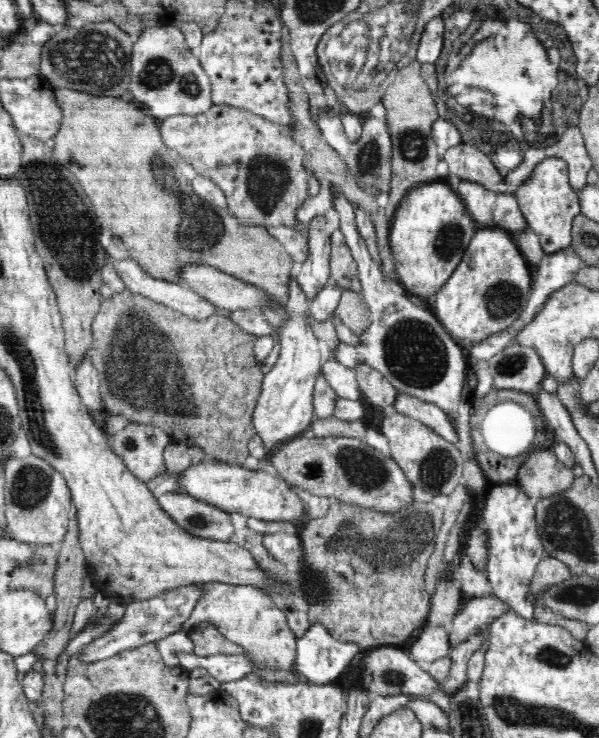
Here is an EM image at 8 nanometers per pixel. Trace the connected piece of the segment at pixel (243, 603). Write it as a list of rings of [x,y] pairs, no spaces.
[[[217,582],[198,583],[203,590],[182,626],[182,631],[189,631],[202,622],[214,624],[224,639],[243,648],[245,656],[255,664],[253,675],[266,684],[298,684],[312,681],[298,677],[292,666],[296,662],[297,638],[286,623],[286,613],[274,605],[274,601],[253,586],[224,584]]]

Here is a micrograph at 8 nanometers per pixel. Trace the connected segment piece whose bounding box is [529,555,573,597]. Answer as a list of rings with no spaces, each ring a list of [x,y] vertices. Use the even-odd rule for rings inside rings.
[[[545,556],[536,567],[529,586],[529,592],[534,593],[534,597],[545,594],[545,588],[553,584],[568,580],[573,574],[562,561],[554,557]]]

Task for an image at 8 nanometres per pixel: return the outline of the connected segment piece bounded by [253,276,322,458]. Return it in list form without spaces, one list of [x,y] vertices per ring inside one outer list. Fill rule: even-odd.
[[[290,276],[290,286],[285,298],[285,312],[288,312],[288,320],[284,322],[277,335],[280,356],[274,368],[264,375],[262,393],[256,402],[253,415],[255,434],[262,437],[262,443],[266,447],[265,458],[270,458],[273,450],[280,443],[303,435],[307,429],[313,427],[317,419],[312,404],[314,386],[321,372],[322,352],[318,346],[317,336],[305,318],[310,302],[298,286],[295,276]]]

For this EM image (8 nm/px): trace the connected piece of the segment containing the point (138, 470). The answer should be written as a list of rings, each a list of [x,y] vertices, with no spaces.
[[[134,423],[111,438],[112,450],[142,483],[166,472],[164,450],[170,437],[162,428]]]

